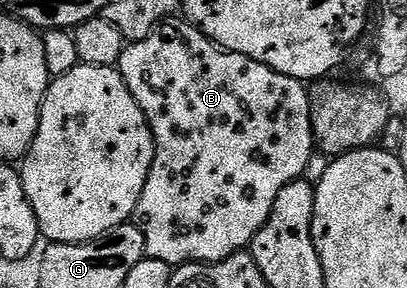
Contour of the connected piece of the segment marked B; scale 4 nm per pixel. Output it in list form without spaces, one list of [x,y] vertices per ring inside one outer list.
[[[169,17],[163,23],[157,23],[156,28],[145,39],[139,39],[137,43],[128,43],[120,58],[118,70],[126,81],[134,101],[138,101],[156,142],[156,156],[146,177],[146,185],[142,189],[142,197],[138,201],[134,216],[136,227],[142,229],[142,237],[146,241],[145,256],[166,261],[175,269],[185,263],[217,263],[245,250],[251,244],[252,238],[266,225],[274,209],[274,201],[278,201],[278,193],[282,193],[286,185],[301,178],[312,159],[314,140],[309,88],[301,80],[286,77],[250,57],[225,51],[212,39],[207,39],[198,28],[180,17]]]

